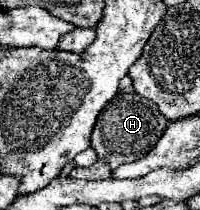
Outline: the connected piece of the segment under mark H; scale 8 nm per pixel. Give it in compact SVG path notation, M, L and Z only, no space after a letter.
M136 92L130 94L118 94L114 96L106 108L100 112L94 132L92 132L92 148L98 154L98 160L106 162L112 170L116 170L122 164L134 162L140 156L146 156L160 136L164 134L164 128L168 126L168 120L160 114L156 104L152 100L138 96Z

